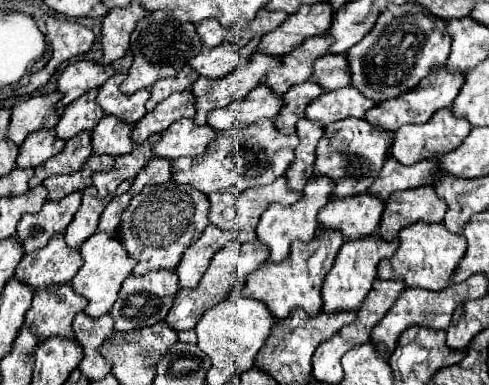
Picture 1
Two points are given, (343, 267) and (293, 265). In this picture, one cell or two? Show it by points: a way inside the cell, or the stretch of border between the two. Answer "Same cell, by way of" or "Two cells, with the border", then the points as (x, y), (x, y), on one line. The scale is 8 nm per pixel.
Two cells, with the border (322, 311), (324, 280), (332, 269), (336, 254), (345, 240)

